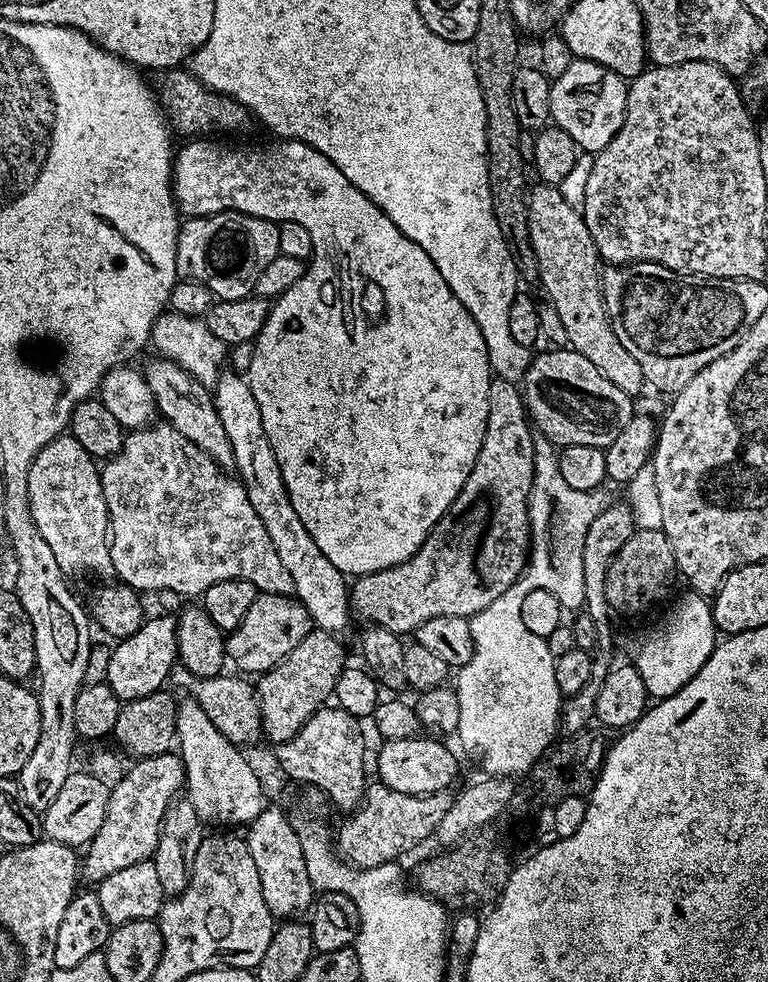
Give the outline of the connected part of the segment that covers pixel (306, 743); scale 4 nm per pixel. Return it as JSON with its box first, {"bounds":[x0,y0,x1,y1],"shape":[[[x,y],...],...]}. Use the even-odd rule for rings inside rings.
{"bounds":[273,706,367,811],"shape":[[[325,706],[311,716],[300,732],[273,749],[285,777],[318,786],[340,810],[355,811],[367,792],[366,738],[359,717],[339,706]]]}

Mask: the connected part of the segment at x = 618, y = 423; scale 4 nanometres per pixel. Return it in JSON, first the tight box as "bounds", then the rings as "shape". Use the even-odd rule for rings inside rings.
{"bounds":[522,346,634,448],"shape":[[[556,346],[552,352],[533,355],[522,377],[524,407],[535,431],[545,441],[556,446],[598,446],[608,448],[618,433],[634,415],[633,397],[627,396],[610,378],[598,374],[598,369],[582,354],[567,346]]]}

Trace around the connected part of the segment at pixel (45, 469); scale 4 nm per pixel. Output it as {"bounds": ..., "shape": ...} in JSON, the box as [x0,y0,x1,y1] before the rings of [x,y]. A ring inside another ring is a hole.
{"bounds":[28,434,113,578],"shape":[[[71,434],[58,435],[46,446],[42,446],[28,468],[28,505],[34,518],[34,526],[38,534],[42,534],[46,546],[50,546],[54,559],[58,561],[58,566],[62,566],[65,577],[68,578],[80,576],[83,572],[89,572],[92,576],[113,575],[108,507],[102,494],[100,474],[98,460],[84,450],[78,439]]]}

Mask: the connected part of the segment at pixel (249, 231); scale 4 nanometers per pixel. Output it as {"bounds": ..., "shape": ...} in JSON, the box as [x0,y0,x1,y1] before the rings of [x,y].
{"bounds":[176,212,280,300],"shape":[[[213,212],[207,216],[189,216],[176,231],[176,274],[182,280],[197,280],[212,291],[216,300],[237,300],[253,295],[258,274],[280,255],[276,224],[266,218],[247,216],[245,212]]]}

